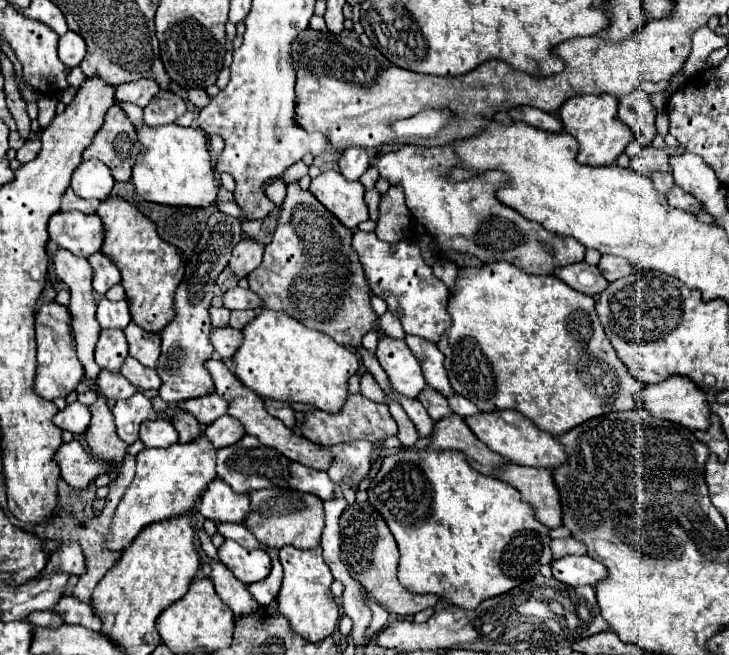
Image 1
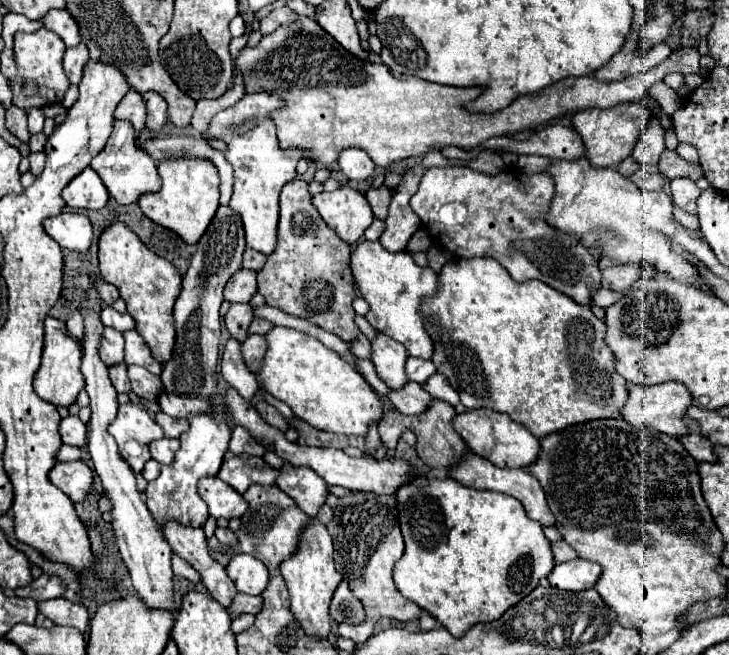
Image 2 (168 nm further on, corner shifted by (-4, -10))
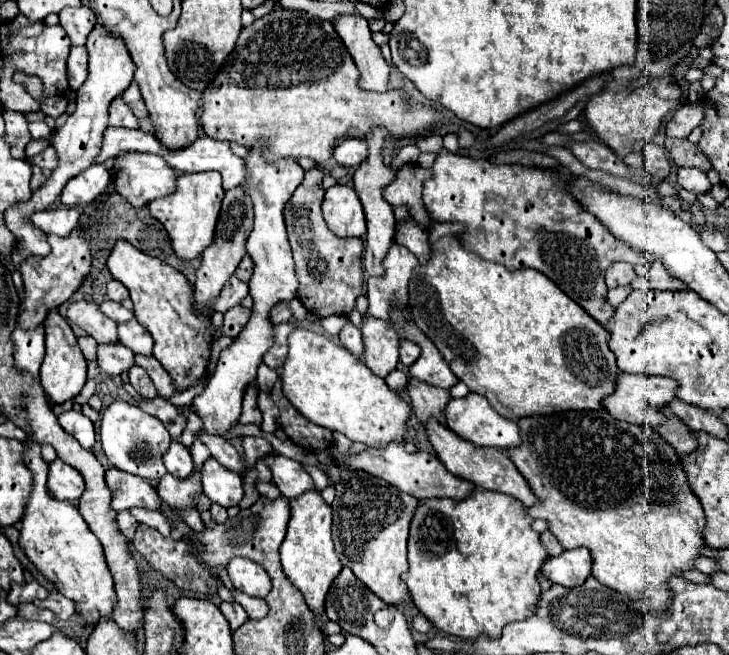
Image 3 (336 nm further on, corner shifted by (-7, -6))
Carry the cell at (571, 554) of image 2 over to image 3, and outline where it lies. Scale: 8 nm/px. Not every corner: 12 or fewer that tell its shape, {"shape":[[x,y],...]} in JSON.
{"shape":[[549,530],[541,532],[541,542],[549,556],[563,552],[563,546]]}

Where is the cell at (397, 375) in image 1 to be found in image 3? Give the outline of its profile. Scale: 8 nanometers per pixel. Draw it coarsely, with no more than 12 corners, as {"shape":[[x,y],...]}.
{"shape":[[363,316],[363,362],[385,378],[399,362],[399,336]]}

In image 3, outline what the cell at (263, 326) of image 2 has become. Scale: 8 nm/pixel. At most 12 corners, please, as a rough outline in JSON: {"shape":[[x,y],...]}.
{"shape":[[277,304],[271,310],[271,322],[291,322],[289,306]]}

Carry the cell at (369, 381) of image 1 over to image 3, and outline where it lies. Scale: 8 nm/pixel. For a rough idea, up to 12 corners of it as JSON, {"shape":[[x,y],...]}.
{"shape":[[409,380],[407,392],[415,416],[445,424],[449,390]]}

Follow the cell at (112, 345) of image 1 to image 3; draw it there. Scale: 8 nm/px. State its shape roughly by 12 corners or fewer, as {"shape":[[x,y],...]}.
{"shape":[[91,298],[67,308],[77,324],[99,344],[117,342],[117,324]]}

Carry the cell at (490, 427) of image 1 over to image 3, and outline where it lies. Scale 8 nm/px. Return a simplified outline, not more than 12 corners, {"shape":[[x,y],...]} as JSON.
{"shape":[[481,394],[451,398],[447,426],[475,446],[519,446],[515,422]]}

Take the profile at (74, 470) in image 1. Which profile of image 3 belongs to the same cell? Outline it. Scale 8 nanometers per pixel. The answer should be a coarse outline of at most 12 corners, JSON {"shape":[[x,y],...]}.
{"shape":[[59,458],[49,464],[47,490],[77,502],[83,478]]}

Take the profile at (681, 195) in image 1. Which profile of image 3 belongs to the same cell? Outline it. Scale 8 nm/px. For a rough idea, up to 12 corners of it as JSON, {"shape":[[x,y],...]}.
{"shape":[[679,168],[677,182],[693,194],[711,190],[707,174]]}

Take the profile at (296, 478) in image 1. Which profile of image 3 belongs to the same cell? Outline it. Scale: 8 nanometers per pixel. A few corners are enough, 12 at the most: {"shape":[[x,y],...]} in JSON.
{"shape":[[273,454],[265,464],[289,500],[315,488],[299,462]]}

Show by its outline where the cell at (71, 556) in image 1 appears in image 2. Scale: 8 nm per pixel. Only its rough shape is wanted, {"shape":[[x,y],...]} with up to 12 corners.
{"shape":[[42,574],[16,596],[50,600],[66,586],[58,576]]}

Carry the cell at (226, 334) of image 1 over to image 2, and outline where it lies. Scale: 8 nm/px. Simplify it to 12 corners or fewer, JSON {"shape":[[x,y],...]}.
{"shape":[[248,336],[242,360],[250,372],[258,372],[266,352],[264,336]]}

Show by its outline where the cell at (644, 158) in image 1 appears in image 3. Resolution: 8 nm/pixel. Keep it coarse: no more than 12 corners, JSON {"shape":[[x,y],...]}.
{"shape":[[665,138],[677,166],[711,168],[709,158],[687,138]]}

